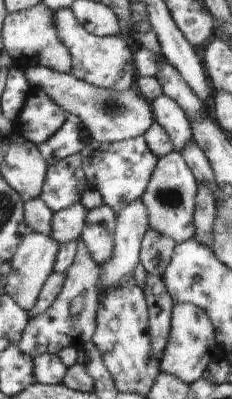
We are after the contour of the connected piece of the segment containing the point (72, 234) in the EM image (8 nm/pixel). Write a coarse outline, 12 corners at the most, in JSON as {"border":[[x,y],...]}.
{"border":[[81,201],[52,218],[50,235],[59,245],[77,241],[87,223]]}

